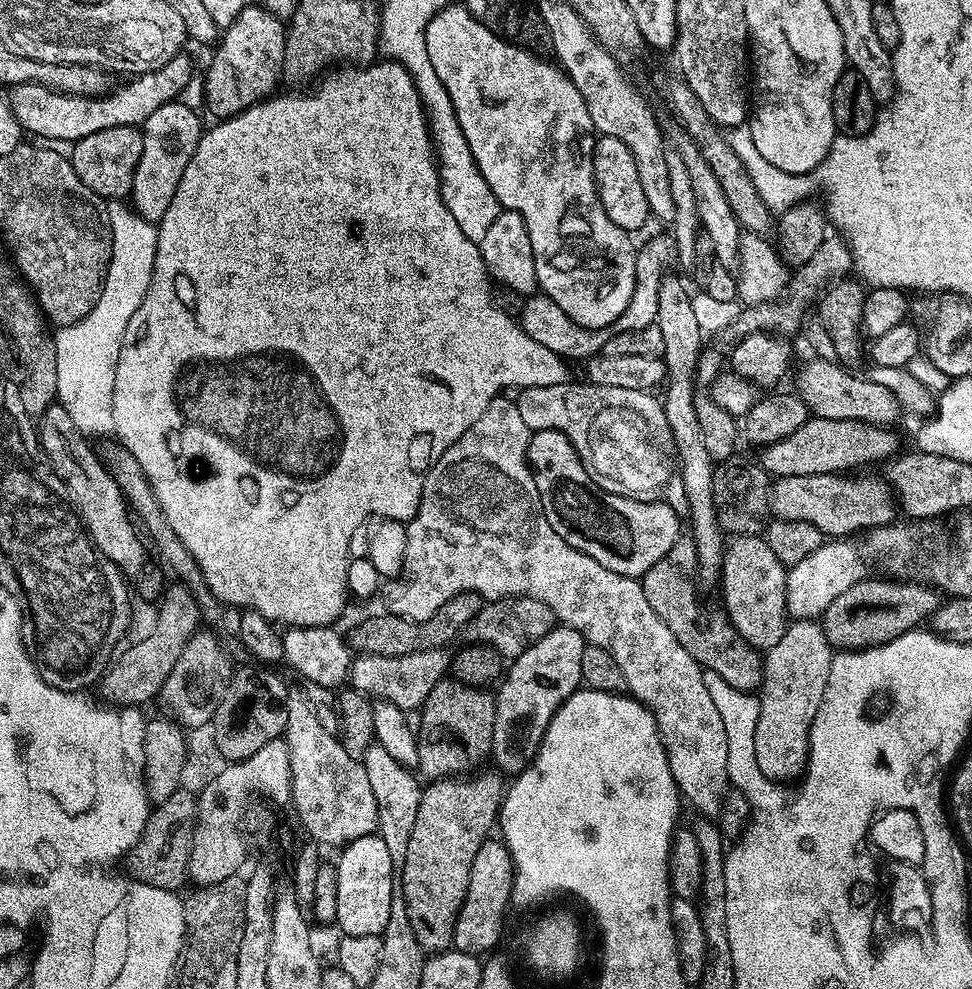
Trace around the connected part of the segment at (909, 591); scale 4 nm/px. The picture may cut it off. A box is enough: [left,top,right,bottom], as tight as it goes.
[822,578,941,652]

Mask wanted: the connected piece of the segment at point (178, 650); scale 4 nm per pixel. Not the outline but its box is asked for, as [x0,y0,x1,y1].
[99,582,201,708]

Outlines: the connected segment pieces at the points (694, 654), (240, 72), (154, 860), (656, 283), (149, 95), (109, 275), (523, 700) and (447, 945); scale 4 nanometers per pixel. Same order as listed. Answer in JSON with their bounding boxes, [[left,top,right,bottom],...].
[[640,538,764,693],[202,5,286,118],[126,790,196,893],[518,235,676,361],[7,54,193,142],[52,202,158,422],[490,626,585,773],[402,770,506,954]]

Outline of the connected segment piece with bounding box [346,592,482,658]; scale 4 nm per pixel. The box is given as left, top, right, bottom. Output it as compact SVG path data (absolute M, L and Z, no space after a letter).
M463 592L454 594L446 606L438 609L433 616L426 618L422 622L405 620L403 616L368 616L361 624L356 624L352 628L352 633L347 633L346 639L356 654L369 656L378 654L386 658L394 658L402 654L414 654L418 650L430 650L431 648L447 649L448 643L459 634L460 631L467 629L472 620L478 614L482 606L482 598L477 592Z

